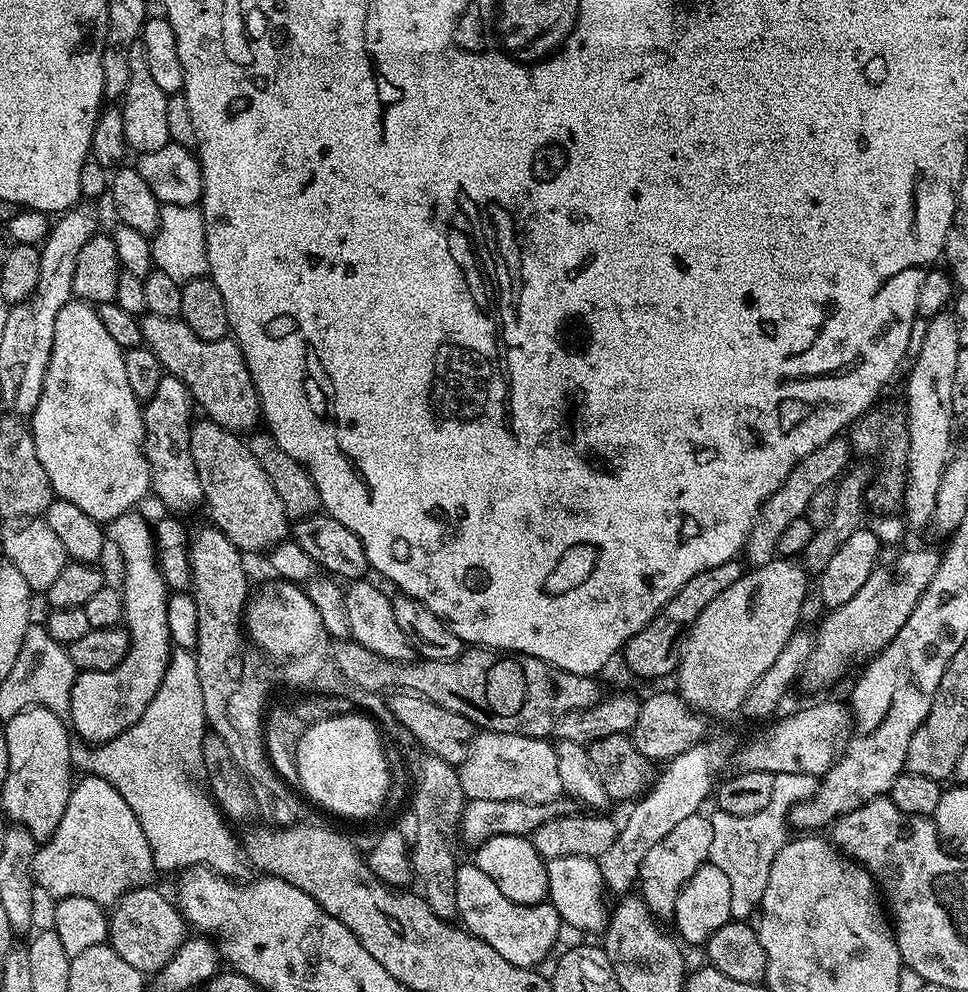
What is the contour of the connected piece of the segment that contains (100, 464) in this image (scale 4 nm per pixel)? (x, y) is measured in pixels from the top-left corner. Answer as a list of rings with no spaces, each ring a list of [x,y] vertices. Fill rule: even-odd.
[[[77,299],[65,304],[64,309],[58,314],[58,322],[54,322],[54,346],[46,370],[46,382],[42,386],[42,398],[38,398],[38,406],[30,417],[30,427],[38,454],[38,462],[42,462],[42,470],[46,470],[46,478],[50,478],[53,493],[59,499],[74,502],[74,506],[78,506],[78,510],[83,510],[85,514],[90,514],[90,518],[101,522],[110,522],[122,514],[133,511],[137,507],[136,503],[150,492],[148,459],[144,453],[144,413],[141,401],[136,399],[134,390],[130,390],[130,381],[126,379],[124,354],[125,349],[120,348],[118,342],[114,342],[114,338],[110,338],[106,326],[102,326],[102,320],[98,318],[93,305]]]

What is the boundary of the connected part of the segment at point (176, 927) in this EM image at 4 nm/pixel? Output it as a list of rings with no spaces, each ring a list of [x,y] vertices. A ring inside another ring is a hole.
[[[149,886],[125,893],[111,909],[108,922],[107,943],[134,970],[145,974],[160,973],[186,939],[186,921],[179,907],[157,888]]]

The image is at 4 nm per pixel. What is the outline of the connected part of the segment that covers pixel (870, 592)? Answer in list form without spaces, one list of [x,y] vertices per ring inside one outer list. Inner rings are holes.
[[[912,548],[901,554],[892,576],[884,577],[880,570],[873,572],[866,586],[862,586],[862,590],[858,590],[846,606],[831,609],[828,617],[821,622],[820,629],[815,629],[816,647],[803,670],[803,682],[812,688],[832,684],[847,670],[848,663],[855,656],[868,651],[871,653],[889,644],[894,634],[906,626],[906,618],[910,618],[914,606],[918,606],[918,598],[926,594],[926,586],[930,586],[934,574],[938,574],[940,558],[941,553],[932,548]]]

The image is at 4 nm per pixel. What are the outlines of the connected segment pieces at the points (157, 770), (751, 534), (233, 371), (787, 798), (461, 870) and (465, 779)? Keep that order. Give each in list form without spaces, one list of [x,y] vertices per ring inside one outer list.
[[[176,648],[173,651],[166,678],[162,678],[162,686],[158,686],[158,694],[146,706],[142,718],[134,722],[123,734],[106,744],[95,746],[79,739],[73,739],[70,746],[72,767],[77,773],[97,776],[110,782],[130,809],[137,815],[142,831],[149,839],[153,850],[153,858],[157,869],[179,873],[189,868],[201,866],[212,869],[213,872],[235,877],[242,864],[242,848],[228,830],[229,825],[216,807],[211,795],[203,787],[196,785],[192,771],[202,764],[202,742],[206,735],[206,721],[202,706],[202,686],[198,682],[198,666],[195,655],[189,649]]]
[[[837,438],[818,446],[810,454],[806,454],[802,462],[796,464],[796,468],[786,478],[783,486],[764,501],[760,513],[756,515],[756,521],[748,532],[746,556],[748,552],[749,565],[759,566],[777,559],[778,538],[782,538],[786,526],[790,526],[790,522],[805,515],[808,503],[822,486],[839,481],[849,467],[848,459],[853,459],[853,456],[851,443],[847,439]]]
[[[152,313],[143,315],[139,325],[143,343],[151,349],[169,375],[176,376],[191,390],[193,401],[199,406],[199,409],[201,406],[205,411],[203,413],[207,419],[237,434],[248,434],[255,429],[255,420],[257,423],[261,419],[260,399],[253,379],[250,378],[249,368],[246,366],[240,344],[233,337],[227,336],[216,340],[198,338],[179,317],[160,316]]]
[[[778,774],[774,776],[774,795],[763,810],[758,810],[758,814],[735,816],[719,810],[711,813],[714,838],[710,841],[708,859],[730,881],[732,920],[747,921],[757,915],[766,894],[766,882],[770,882],[770,866],[774,866],[778,850],[782,850],[782,846],[790,839],[790,810],[796,804],[809,800],[816,793],[817,783],[817,777],[810,774]]]
[[[474,862],[461,863],[457,867],[456,885],[459,923],[482,942],[494,946],[506,962],[514,962],[514,966],[523,968],[536,968],[551,954],[562,929],[560,915],[552,903],[519,904],[506,898],[506,894],[502,894],[502,890],[498,890],[498,885],[490,879],[490,874],[482,874]]]
[[[481,731],[468,757],[458,765],[462,790],[468,800],[525,800],[551,804],[562,792],[555,747],[538,736]]]

